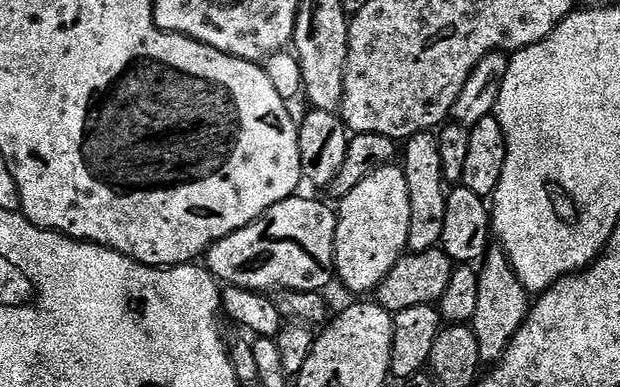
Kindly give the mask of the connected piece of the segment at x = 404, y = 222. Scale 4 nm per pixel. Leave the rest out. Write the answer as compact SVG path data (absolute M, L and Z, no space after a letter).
M392 163L373 171L349 195L345 195L337 205L337 231L335 232L335 268L334 276L343 280L343 285L355 295L367 295L378 290L382 281L393 271L399 258L408 252L409 239L409 183L405 183L405 175L398 164Z

